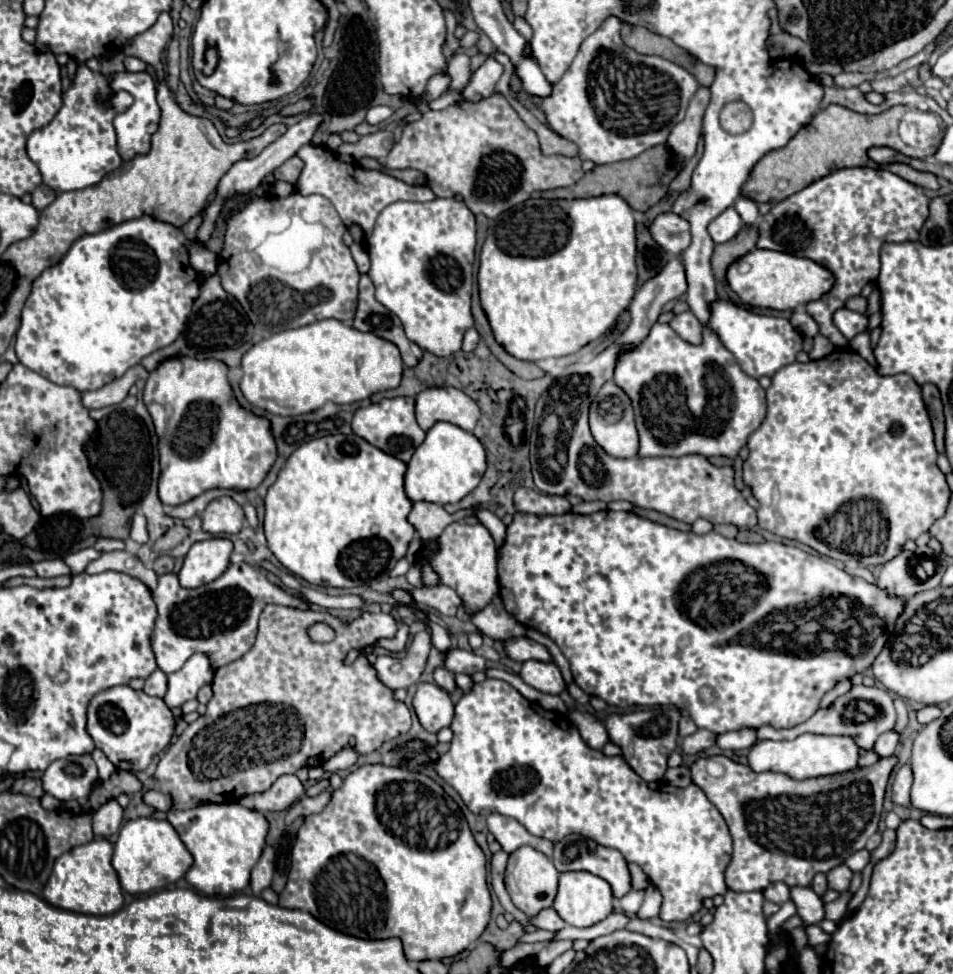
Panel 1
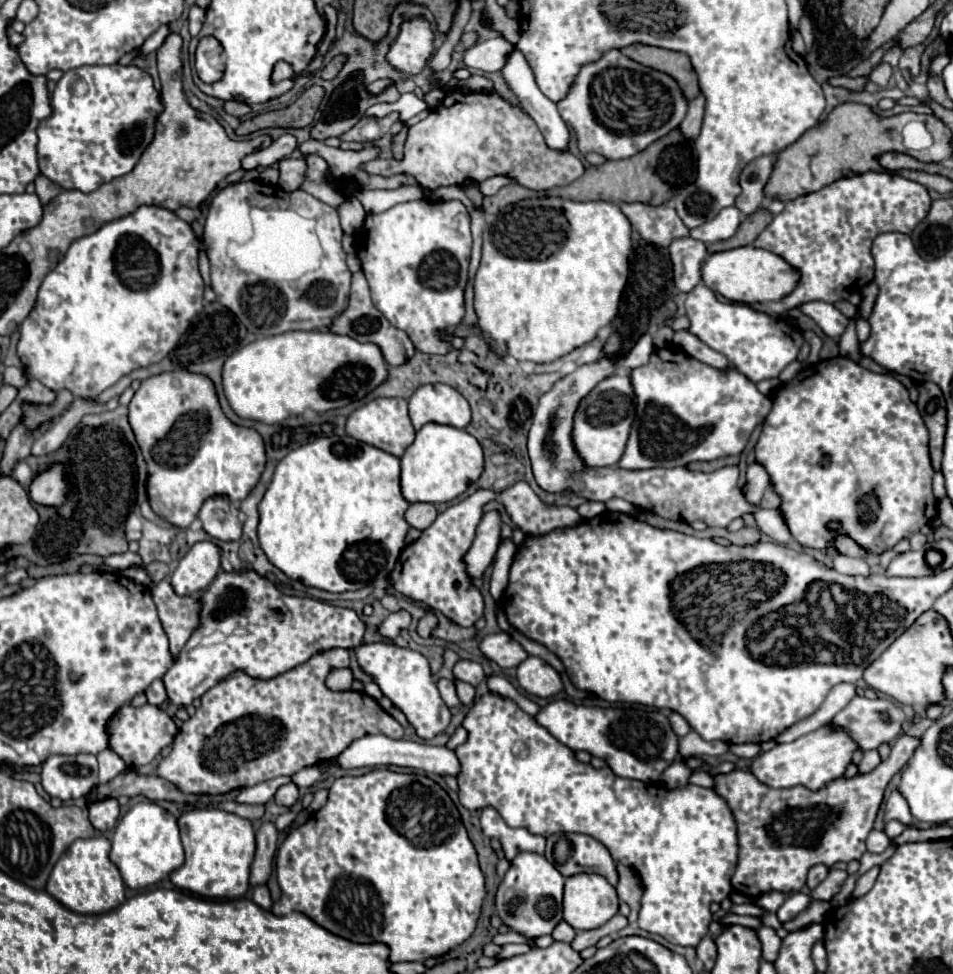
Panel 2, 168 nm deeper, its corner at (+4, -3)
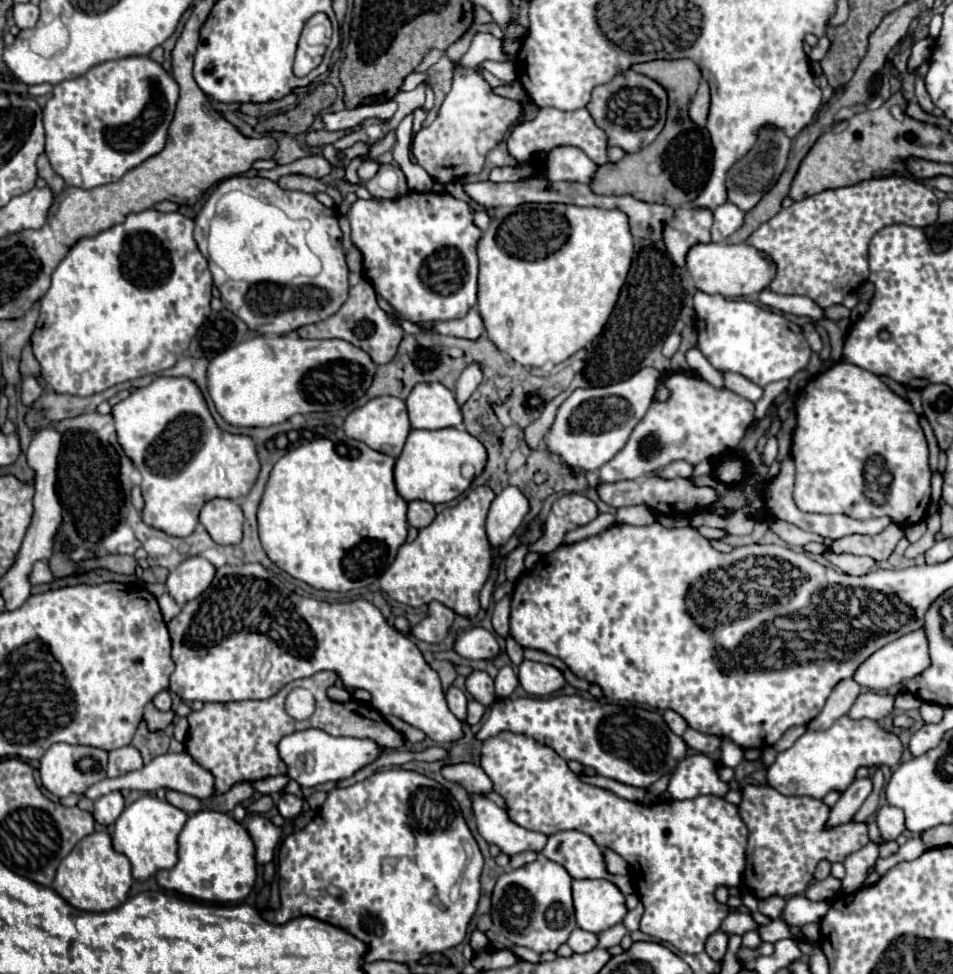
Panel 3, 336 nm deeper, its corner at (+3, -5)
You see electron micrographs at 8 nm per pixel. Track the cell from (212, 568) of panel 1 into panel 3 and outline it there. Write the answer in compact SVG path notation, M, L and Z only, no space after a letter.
M189 557L167 577L165 585L169 595L179 605L185 605L187 601L195 599L209 587L213 575L215 575L215 567L207 559Z

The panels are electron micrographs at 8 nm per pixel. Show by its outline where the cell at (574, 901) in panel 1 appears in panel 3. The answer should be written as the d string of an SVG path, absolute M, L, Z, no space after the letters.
M607 879L573 881L573 901L577 925L591 933L607 931L627 915L625 895Z

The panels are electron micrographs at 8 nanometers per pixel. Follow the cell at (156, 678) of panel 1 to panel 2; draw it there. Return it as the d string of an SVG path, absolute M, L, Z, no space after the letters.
M156 679L156 681L146 689L146 697L148 697L148 703L150 703L150 705L162 705L162 703L168 701L168 695L166 695L166 689L164 689L162 679Z

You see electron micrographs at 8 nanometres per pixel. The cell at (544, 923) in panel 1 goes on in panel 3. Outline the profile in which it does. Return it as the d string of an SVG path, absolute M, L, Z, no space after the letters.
M575 929L567 941L567 945L575 951L575 953L589 953L591 949L595 949L599 943L599 937L595 933L587 933L583 929Z

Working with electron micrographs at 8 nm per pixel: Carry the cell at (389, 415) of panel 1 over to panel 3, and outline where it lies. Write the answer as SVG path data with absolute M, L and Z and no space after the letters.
M375 397L375 399L369 399L365 405L357 407L355 411L351 411L343 423L343 429L349 439L363 441L371 449L381 451L389 457L399 457L399 453L403 451L405 439L411 431L411 425L409 425L405 401L401 401L397 397Z

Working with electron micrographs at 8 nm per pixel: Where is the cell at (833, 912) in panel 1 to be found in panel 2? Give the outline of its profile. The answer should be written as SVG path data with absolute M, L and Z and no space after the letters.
M872 867L868 873L864 873L864 875L856 881L856 887L854 887L852 899L862 897L866 891L870 891L870 887L872 887L872 885L874 885L874 881L876 881L876 877L878 877L878 867Z

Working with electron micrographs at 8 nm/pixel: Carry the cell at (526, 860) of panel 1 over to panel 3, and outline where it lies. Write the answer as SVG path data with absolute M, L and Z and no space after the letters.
M543 855L533 863L503 873L493 889L491 919L493 929L513 945L523 945L535 953L557 951L577 927L571 899L571 875L563 865L547 861Z

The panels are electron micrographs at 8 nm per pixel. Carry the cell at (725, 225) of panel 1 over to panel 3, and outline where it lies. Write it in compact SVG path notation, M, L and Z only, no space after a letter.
M723 203L713 213L715 213L715 223L711 227L711 237L715 243L723 243L731 233L735 233L743 225L745 213L737 205Z

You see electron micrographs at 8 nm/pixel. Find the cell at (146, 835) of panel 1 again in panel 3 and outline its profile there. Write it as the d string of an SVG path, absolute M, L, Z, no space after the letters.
M143 795L125 807L125 811L115 821L113 847L115 851L129 857L133 867L133 877L137 881L145 881L157 871L171 869L177 863L177 837L185 821L187 821L185 811L153 795Z

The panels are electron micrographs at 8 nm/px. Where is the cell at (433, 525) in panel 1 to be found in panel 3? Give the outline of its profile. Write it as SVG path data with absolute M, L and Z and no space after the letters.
M411 501L409 503L409 513L407 513L409 525L415 529L427 527L435 519L435 509L427 501Z

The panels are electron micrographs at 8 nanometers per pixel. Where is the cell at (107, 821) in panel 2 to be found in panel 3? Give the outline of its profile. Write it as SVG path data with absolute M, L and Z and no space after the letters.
M113 791L109 795L103 795L95 801L95 811L93 817L101 825L111 825L117 821L119 813L123 811L123 795L119 791Z

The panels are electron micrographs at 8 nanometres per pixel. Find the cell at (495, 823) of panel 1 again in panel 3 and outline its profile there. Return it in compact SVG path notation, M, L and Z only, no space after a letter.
M469 793L477 829L487 843L497 845L507 855L517 855L523 851L541 851L547 843L547 835L539 831L529 831L509 819L507 811L497 807L491 799L481 793Z

